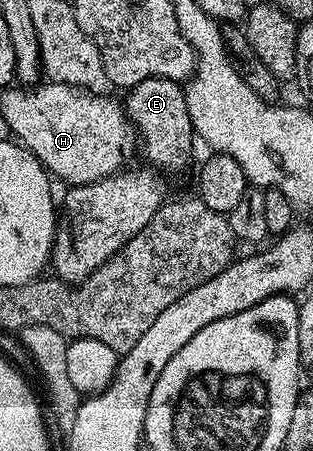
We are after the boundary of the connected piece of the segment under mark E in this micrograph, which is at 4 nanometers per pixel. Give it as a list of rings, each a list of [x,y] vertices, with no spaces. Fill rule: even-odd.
[[[148,78],[126,94],[129,95],[123,98],[125,112],[129,115],[130,123],[136,129],[137,126],[141,129],[145,158],[150,162],[146,163],[158,171],[183,169],[193,154],[195,135],[182,83],[171,78]]]

